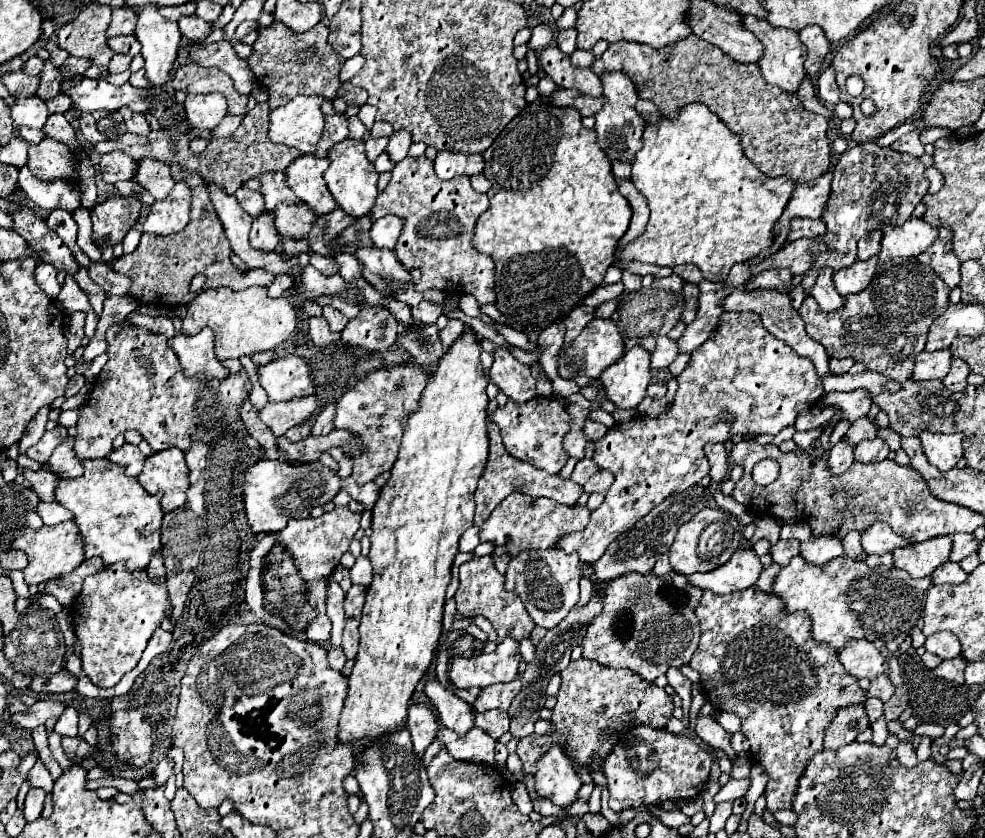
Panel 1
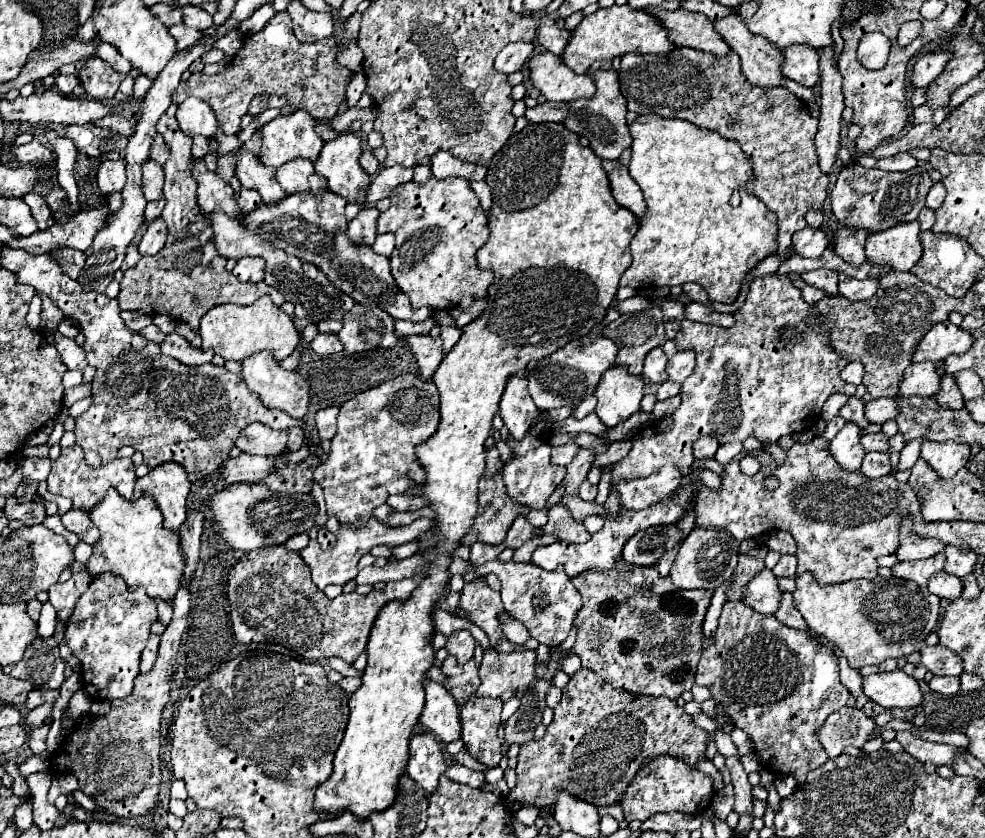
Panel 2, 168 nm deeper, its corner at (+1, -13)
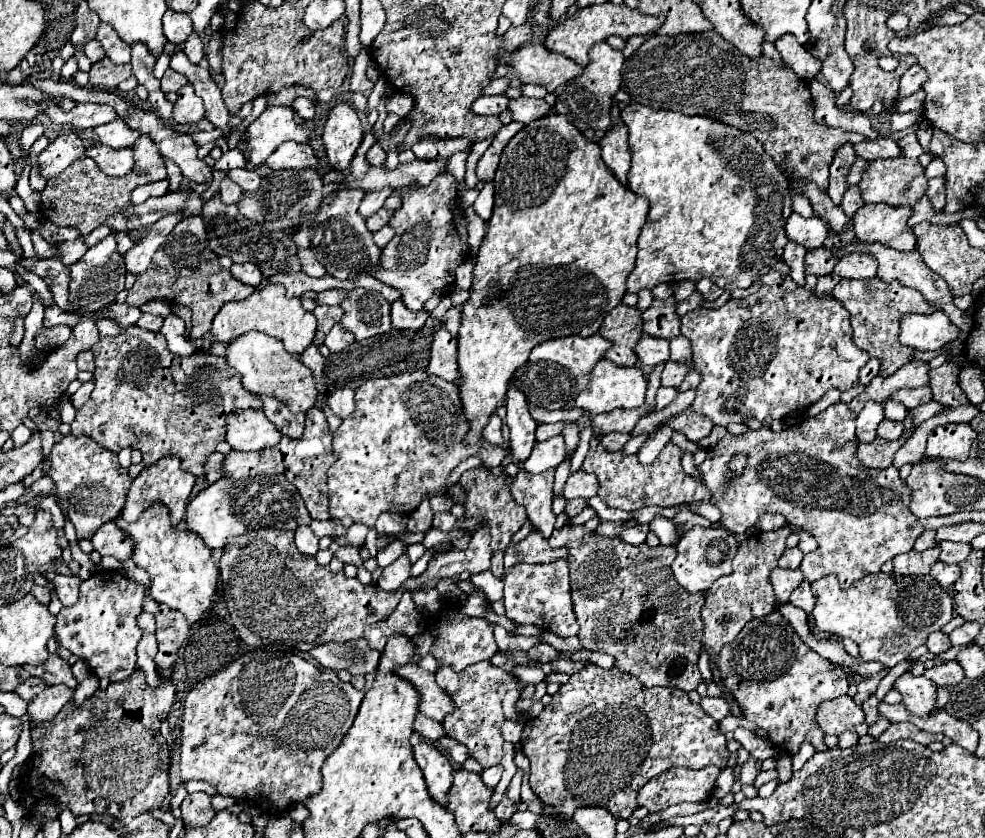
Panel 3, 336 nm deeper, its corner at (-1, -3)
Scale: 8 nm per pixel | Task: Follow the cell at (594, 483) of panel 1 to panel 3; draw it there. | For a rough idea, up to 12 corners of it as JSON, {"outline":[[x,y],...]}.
{"outline":[[586,471],[570,475],[564,499],[590,499],[598,479]]}

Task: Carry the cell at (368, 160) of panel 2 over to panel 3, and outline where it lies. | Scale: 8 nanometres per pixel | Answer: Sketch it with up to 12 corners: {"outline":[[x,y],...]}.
{"outline":[[374,143],[366,153],[370,165],[382,165],[386,151],[380,143]]}

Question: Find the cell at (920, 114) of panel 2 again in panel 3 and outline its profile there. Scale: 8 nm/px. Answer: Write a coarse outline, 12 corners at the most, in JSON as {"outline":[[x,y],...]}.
{"outline":[[922,111],[892,113],[890,127],[894,131],[912,127],[922,121]]}

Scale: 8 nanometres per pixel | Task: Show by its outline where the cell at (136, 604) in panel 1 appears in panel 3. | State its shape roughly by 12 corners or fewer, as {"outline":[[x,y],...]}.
{"outline":[[120,571],[82,581],[58,643],[96,677],[134,673],[144,587]]}

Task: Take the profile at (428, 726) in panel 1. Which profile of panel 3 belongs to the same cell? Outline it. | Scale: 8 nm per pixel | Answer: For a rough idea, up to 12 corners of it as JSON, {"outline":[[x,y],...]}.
{"outline":[[416,743],[414,757],[430,797],[446,807],[454,773],[434,745]]}

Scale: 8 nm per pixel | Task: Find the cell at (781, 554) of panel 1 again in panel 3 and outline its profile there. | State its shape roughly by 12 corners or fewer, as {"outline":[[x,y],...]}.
{"outline":[[798,547],[786,549],[778,565],[798,569],[804,553]]}

